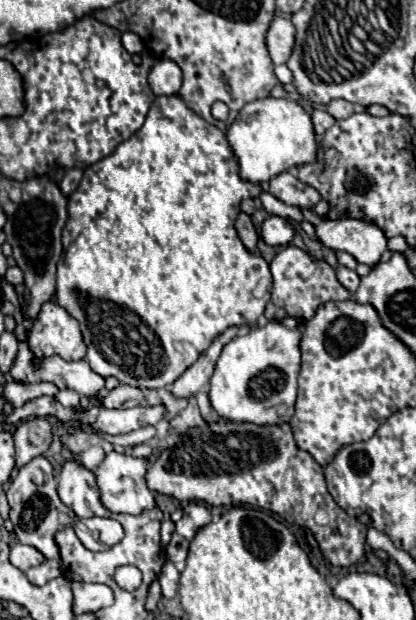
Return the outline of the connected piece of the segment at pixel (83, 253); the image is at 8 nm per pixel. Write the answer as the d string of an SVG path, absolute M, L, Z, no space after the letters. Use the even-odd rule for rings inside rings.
M158 96L150 112L146 116L144 126L130 136L126 142L122 142L110 156L102 158L100 162L88 166L84 170L84 178L78 186L78 190L68 198L68 224L62 232L64 242L64 258L58 268L56 278L56 302L80 322L84 342L88 346L86 360L90 368L108 378L114 376L122 384L136 386L136 388L164 388L172 384L186 368L190 368L198 356L208 350L214 338L218 338L226 328L230 326L254 326L258 316L264 314L264 308L270 300L272 290L272 274L268 268L268 262L258 254L250 252L242 240L238 238L238 232L234 228L236 212L240 212L242 198L250 198L250 192L262 192L258 184L246 182L238 176L236 158L232 156L232 150L228 148L226 134L218 130L216 126L208 124L200 116L196 116L186 104L180 100L180 96Z

